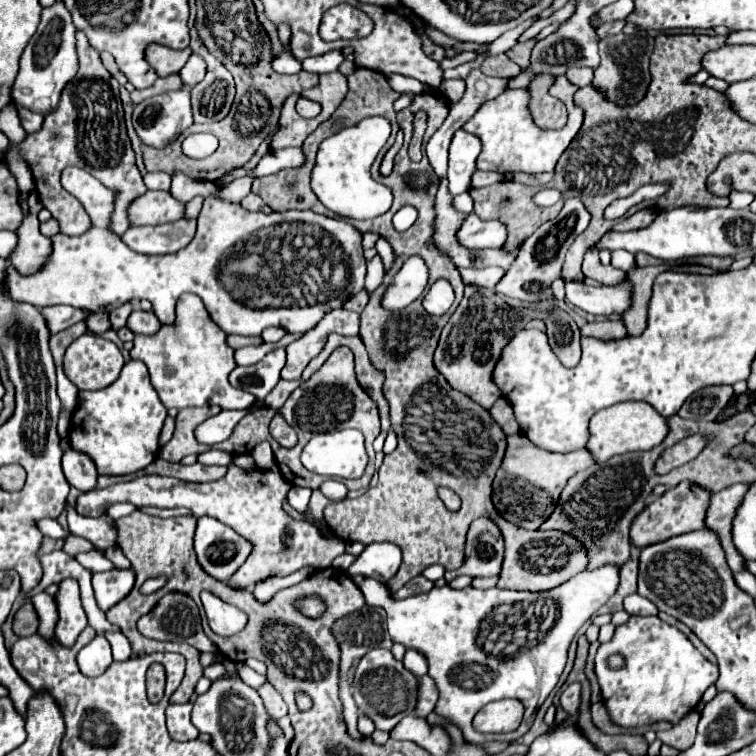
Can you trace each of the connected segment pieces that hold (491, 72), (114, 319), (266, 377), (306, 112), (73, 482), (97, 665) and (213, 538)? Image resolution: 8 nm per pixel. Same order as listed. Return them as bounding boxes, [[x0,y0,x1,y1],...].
[[480,54,520,78],[109,302,132,331],[228,348,286,400],[296,98,320,118],[62,450,96,492],[78,636,112,678],[194,518,252,582]]

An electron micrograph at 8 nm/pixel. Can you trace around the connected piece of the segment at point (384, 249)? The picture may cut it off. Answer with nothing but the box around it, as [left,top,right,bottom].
[376,238,394,272]

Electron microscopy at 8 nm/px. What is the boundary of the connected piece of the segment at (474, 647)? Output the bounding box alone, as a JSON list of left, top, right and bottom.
[354,564,618,744]

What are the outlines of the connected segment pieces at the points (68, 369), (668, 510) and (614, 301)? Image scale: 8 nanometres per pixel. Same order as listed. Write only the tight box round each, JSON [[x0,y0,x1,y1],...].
[[64,332,124,390],[630,482,708,548],[566,282,630,314]]

